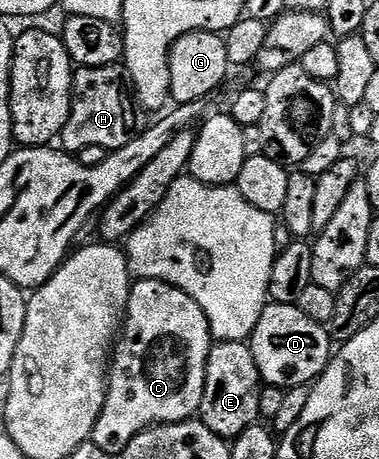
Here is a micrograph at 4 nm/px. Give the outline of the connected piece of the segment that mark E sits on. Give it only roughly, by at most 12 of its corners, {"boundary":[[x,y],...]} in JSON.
{"boundary":[[247,342],[208,355],[199,418],[237,439],[261,418],[262,380]]}

